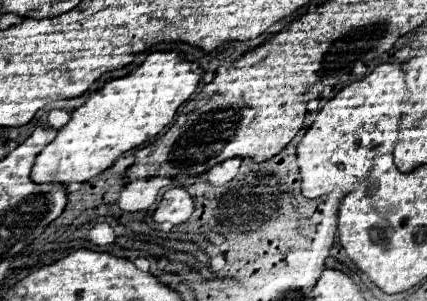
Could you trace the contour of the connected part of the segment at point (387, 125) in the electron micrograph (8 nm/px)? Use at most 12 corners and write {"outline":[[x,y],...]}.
{"outline":[[380,64],[298,144],[302,194],[352,192],[400,138],[406,84]]}

